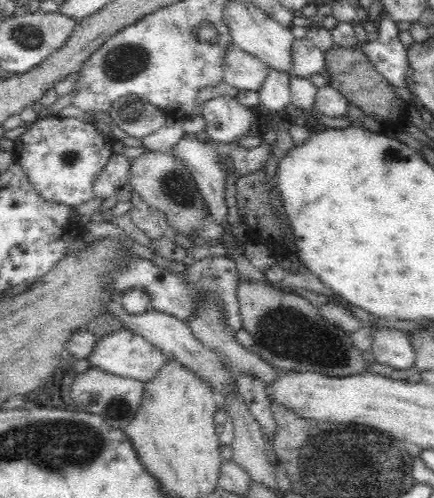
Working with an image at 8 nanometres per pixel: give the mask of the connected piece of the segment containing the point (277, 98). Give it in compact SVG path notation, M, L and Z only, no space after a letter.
M268 70L267 77L259 89L259 105L265 112L281 111L290 104L289 74L279 70Z

